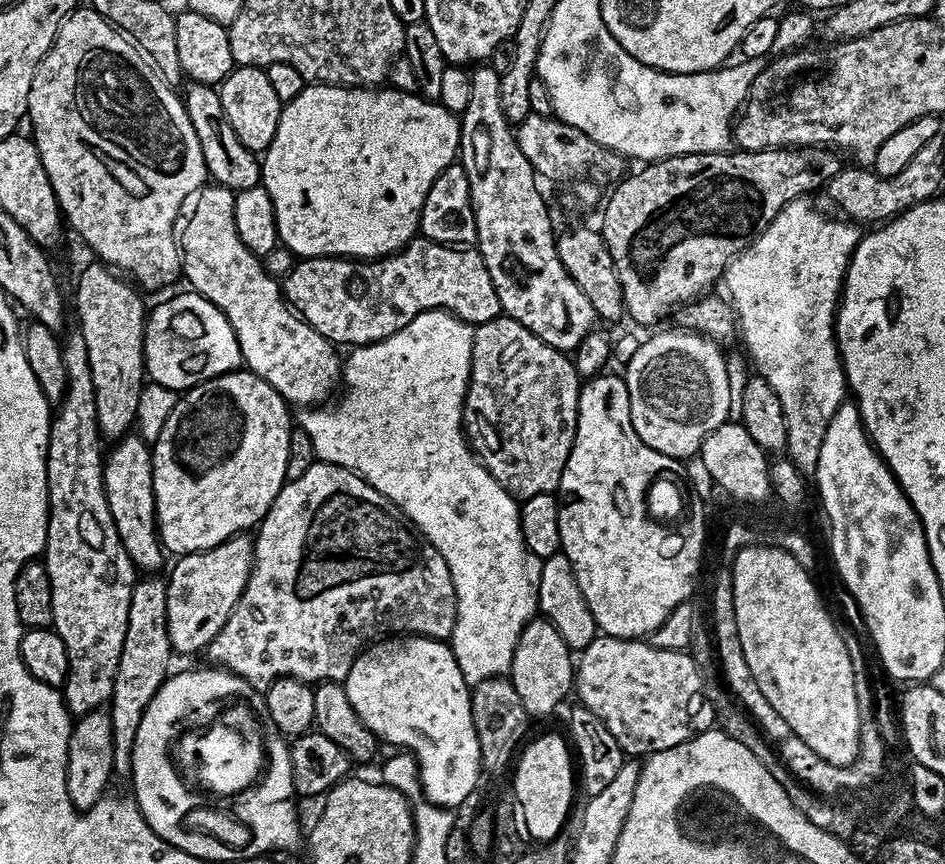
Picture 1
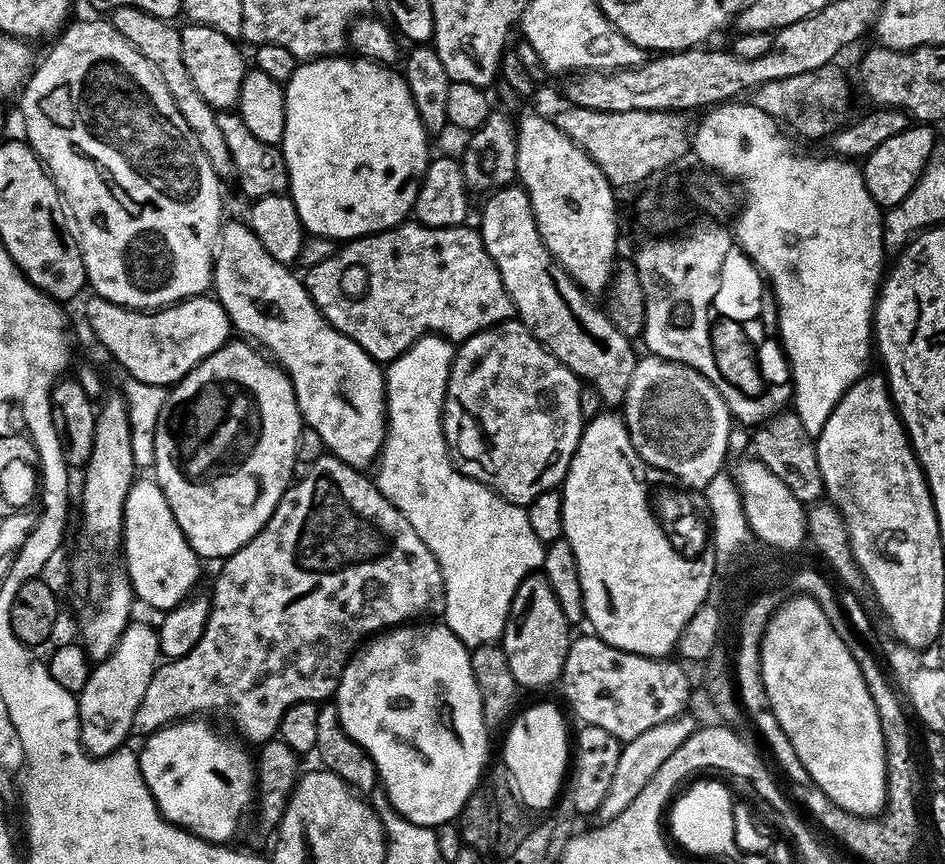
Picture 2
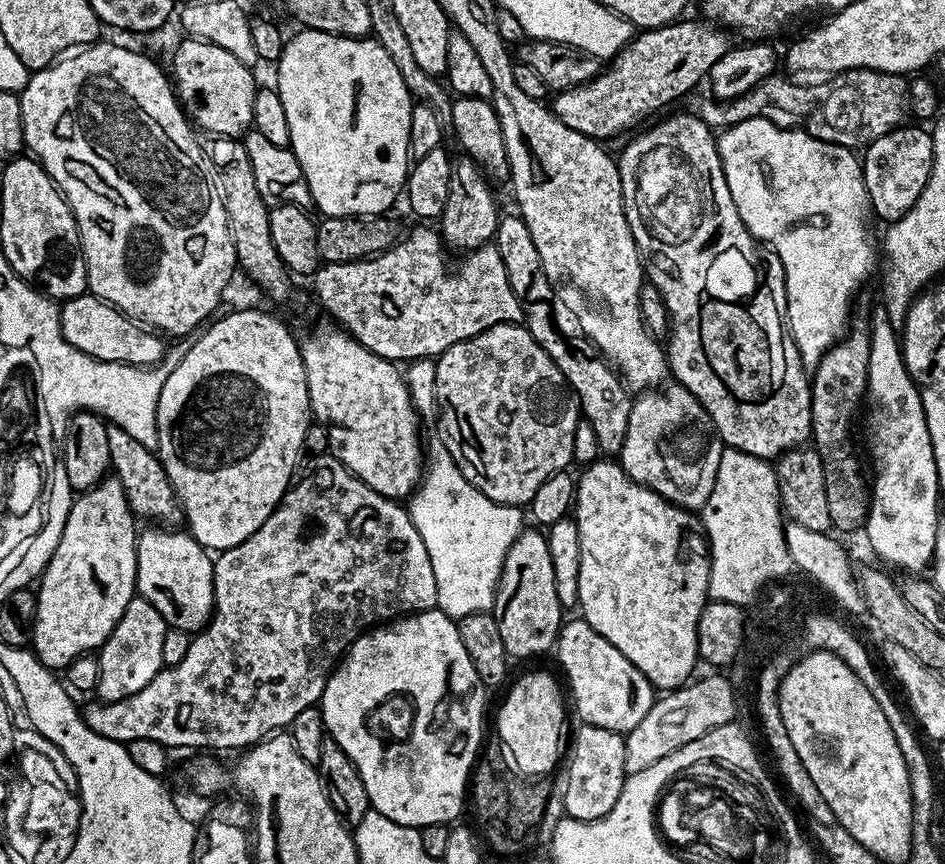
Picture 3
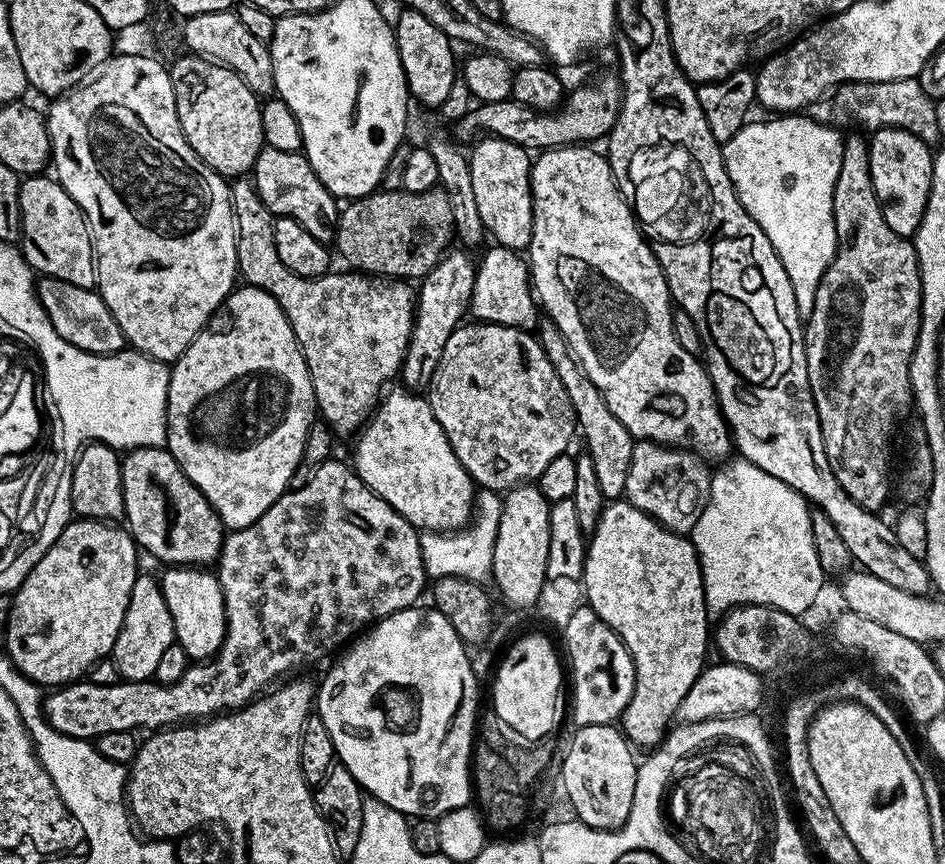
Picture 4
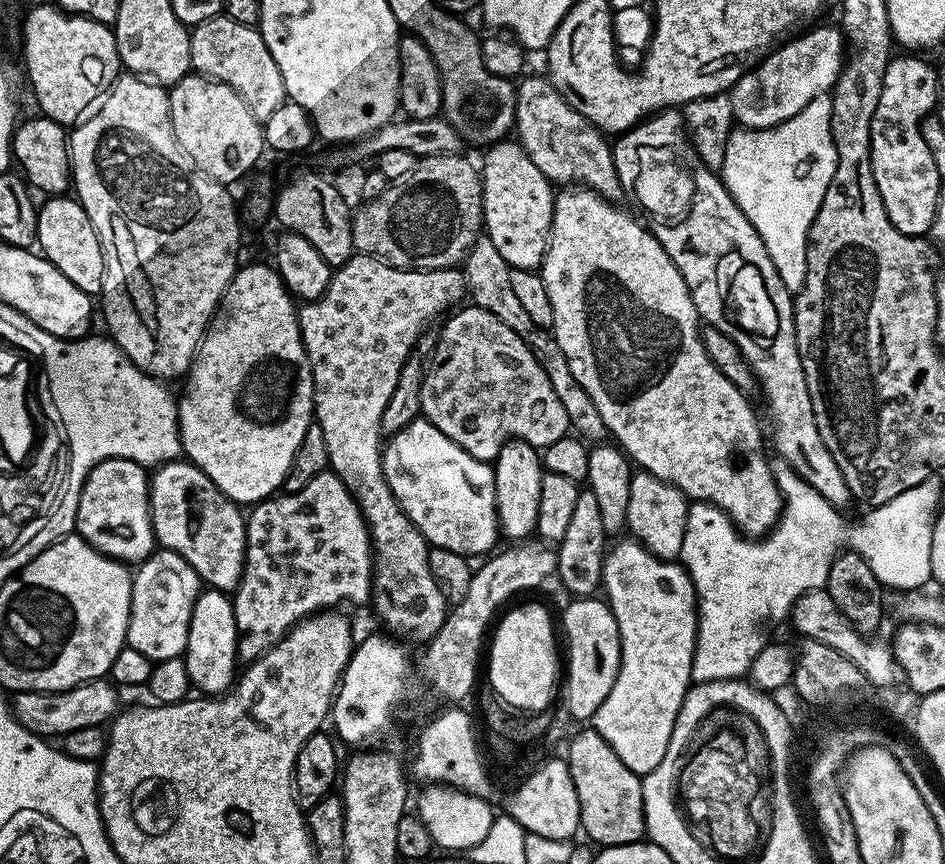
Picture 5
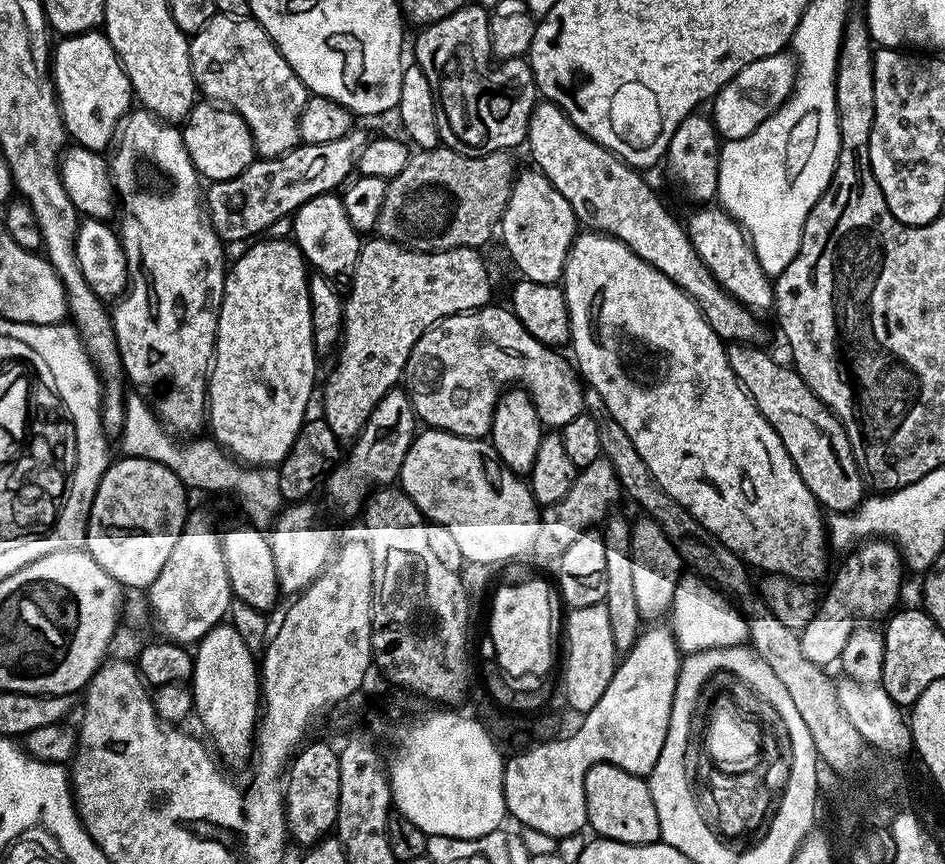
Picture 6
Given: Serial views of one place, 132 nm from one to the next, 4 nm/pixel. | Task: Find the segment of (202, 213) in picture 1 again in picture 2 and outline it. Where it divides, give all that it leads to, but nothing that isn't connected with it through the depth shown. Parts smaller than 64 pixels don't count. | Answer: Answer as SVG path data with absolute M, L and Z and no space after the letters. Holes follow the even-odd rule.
M225 223L223 227L221 227L220 239L214 253L214 263L212 265L212 288L214 289L214 296L218 301L219 307L221 304L221 306L228 311L228 316L232 319L233 326L241 332L237 332L241 337L247 338L249 341L259 345L275 363L279 364L280 367L284 369L288 377L292 379L294 394L296 395L296 401L300 407L301 421L303 421L307 427L318 430L318 438L322 438L325 449L327 449L331 455L339 458L344 464L349 464L351 468L367 469L367 464L370 463L369 465L371 465L373 461L379 457L380 451L384 448L384 437L388 435L388 402L384 390L384 372L382 371L381 365L373 360L370 354L366 354L366 350L362 350L362 346L358 346L358 342L346 338L346 334L339 332L337 328L321 314L318 310L318 306L312 301L312 296L308 293L307 283L305 283L301 277L299 280L292 271L293 269L289 267L289 265L278 262L270 255L266 250L266 246L262 246L262 242L252 233L251 227L249 227L247 223Z

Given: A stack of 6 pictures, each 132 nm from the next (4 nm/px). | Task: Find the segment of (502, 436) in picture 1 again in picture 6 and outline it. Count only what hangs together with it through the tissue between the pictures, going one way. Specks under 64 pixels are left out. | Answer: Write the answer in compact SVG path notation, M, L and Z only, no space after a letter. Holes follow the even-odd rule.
M485 306L474 312L460 312L456 316L448 316L424 331L422 338L414 342L414 350L410 350L410 358L404 367L402 384L412 399L417 417L423 423L425 420L429 429L478 440L491 433L494 410L496 403L500 401L500 395L509 386L519 386L532 397L538 410L538 418L545 429L564 428L566 422L578 418L585 411L585 389L582 387L581 377L569 361L568 365L559 356L561 353L557 349L540 344L538 338L531 336L522 326L522 322L518 322L511 307L492 307Z

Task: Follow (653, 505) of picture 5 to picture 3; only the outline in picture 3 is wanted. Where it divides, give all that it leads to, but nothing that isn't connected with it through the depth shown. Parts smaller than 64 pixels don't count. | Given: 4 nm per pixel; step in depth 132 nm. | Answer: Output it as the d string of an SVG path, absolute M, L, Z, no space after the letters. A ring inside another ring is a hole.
M668 382L655 390L641 391L633 399L630 426L626 426L626 442L622 442L618 463L631 480L654 490L663 500L670 501L677 508L700 510L710 498L710 490L714 490L721 451L720 435L712 424L710 414L706 414L698 398L694 398L694 394L690 394L690 390L682 385Z

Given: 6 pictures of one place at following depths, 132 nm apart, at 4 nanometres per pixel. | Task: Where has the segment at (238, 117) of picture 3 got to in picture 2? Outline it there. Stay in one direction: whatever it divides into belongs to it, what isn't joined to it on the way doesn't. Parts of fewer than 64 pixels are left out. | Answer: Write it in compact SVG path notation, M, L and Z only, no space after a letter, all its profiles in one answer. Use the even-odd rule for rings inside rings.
M191 22L185 23L180 28L180 37L182 38L182 62L186 62L186 71L189 72L198 94L202 94L202 98L206 98L206 102L212 108L235 109L246 71L244 56L236 45L237 41L210 26Z

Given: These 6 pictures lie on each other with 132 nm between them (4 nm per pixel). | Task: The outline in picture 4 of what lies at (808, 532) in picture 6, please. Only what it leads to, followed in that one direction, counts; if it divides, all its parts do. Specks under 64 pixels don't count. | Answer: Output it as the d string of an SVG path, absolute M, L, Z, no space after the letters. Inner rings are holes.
M550 148L532 160L532 237L526 259L539 307L548 311L547 319L564 335L586 378L598 386L606 406L630 430L633 440L680 446L689 436L701 460L727 461L734 452L732 434L720 412L708 369L697 356L678 346L672 321L674 301L662 266L644 239L625 193L616 185L607 155L599 156L592 148Z

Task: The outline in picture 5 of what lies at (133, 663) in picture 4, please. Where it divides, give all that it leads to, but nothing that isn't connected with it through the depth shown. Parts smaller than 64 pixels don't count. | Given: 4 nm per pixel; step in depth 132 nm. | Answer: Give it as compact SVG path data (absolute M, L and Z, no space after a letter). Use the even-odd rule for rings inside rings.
M161 546L139 561L137 568L140 569L135 569L132 577L127 647L138 650L138 654L146 654L153 662L183 657L188 646L194 602L202 591L200 576L186 558Z

